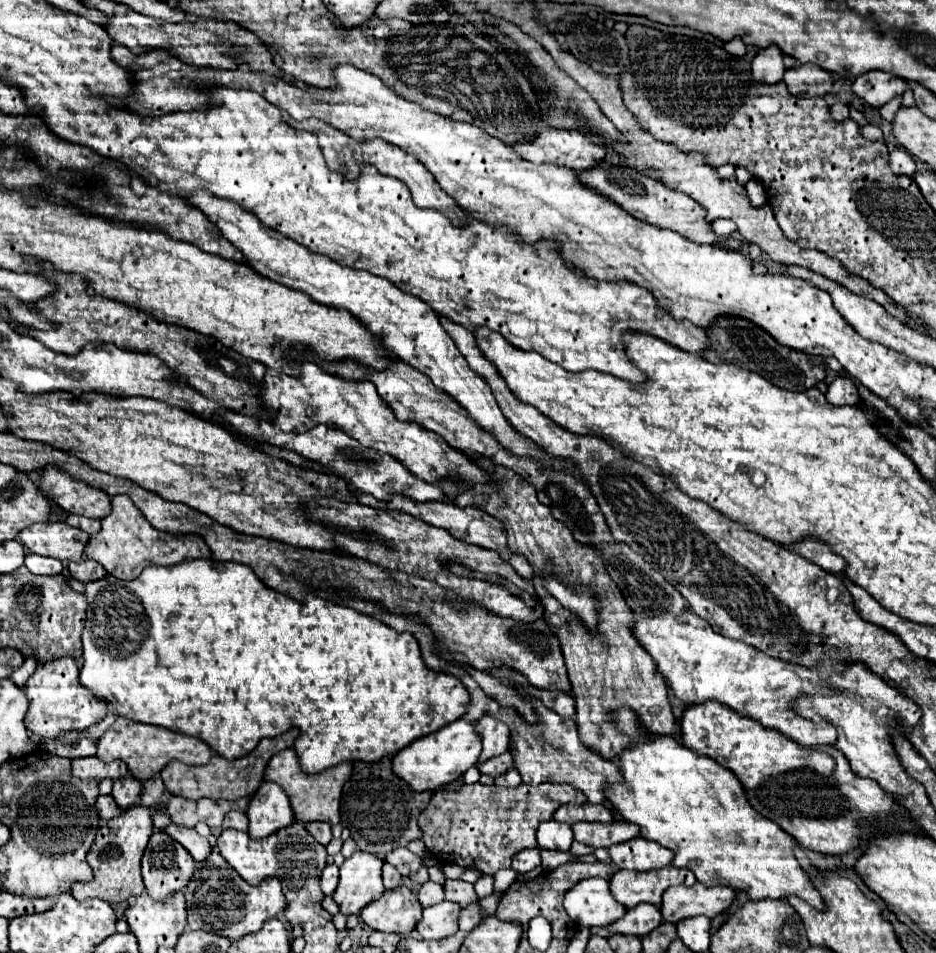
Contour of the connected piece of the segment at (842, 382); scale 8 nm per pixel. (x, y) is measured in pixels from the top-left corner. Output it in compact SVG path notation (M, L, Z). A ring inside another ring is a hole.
M838 377L838 379L828 387L826 399L828 399L832 405L856 405L856 403L860 401L854 383L852 383L848 377Z

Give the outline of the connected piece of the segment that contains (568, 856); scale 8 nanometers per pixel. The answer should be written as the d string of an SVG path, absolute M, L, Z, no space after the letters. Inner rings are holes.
M540 851L540 853L542 853L542 867L546 871L552 871L558 865L564 865L564 863L578 859L578 855L572 855L570 851L566 851L566 853L562 853L562 851Z

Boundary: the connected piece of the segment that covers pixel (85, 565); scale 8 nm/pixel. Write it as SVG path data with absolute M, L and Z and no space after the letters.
M84 559L80 563L68 563L68 569L70 569L70 575L82 583L90 583L90 581L98 581L102 577L106 577L106 571L102 569L100 563L92 561L92 559Z

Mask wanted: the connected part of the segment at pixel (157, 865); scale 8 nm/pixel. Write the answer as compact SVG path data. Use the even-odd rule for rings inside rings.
M162 831L152 833L142 857L142 877L150 897L162 901L182 891L194 869L194 859L180 843Z

